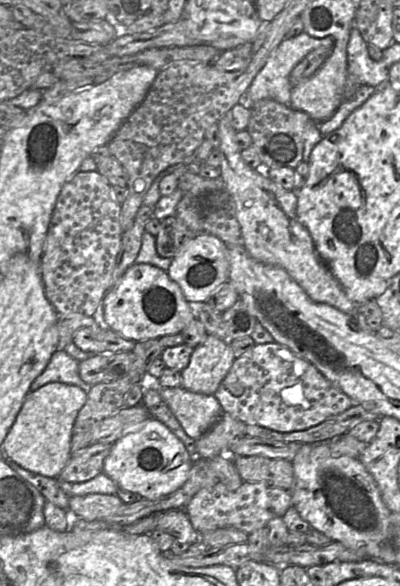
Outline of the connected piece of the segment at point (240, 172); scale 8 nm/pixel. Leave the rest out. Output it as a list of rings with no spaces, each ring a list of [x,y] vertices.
[[[231,111],[219,120],[218,126],[220,136],[220,147],[218,149],[221,159],[220,178],[234,201],[236,218],[241,229],[242,245],[247,253],[257,261],[283,268],[313,301],[329,305],[341,313],[353,316],[358,305],[349,299],[328,266],[322,261],[309,231],[297,219],[297,191],[284,189],[270,180],[265,170],[252,169],[245,163],[236,143],[236,131],[231,124]]]

